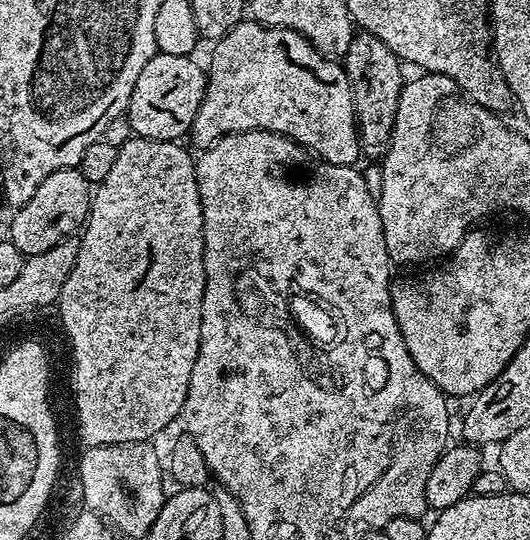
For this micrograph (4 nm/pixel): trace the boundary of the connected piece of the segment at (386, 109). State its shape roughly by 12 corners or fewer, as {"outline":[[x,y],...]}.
{"outline":[[370,32],[343,57],[364,157],[393,133],[402,61]]}

